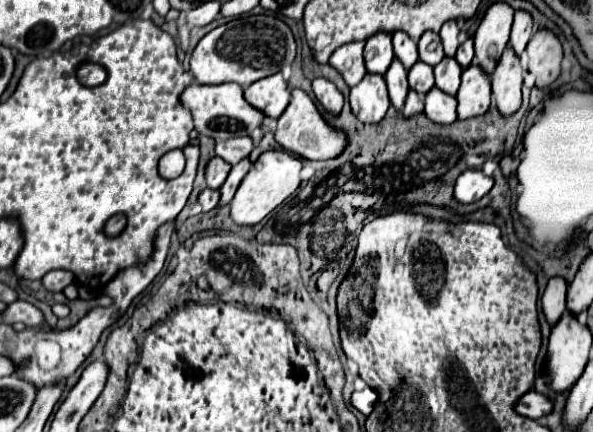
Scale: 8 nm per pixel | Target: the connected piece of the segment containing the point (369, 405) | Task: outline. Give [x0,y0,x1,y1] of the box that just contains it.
[350,388,376,416]

